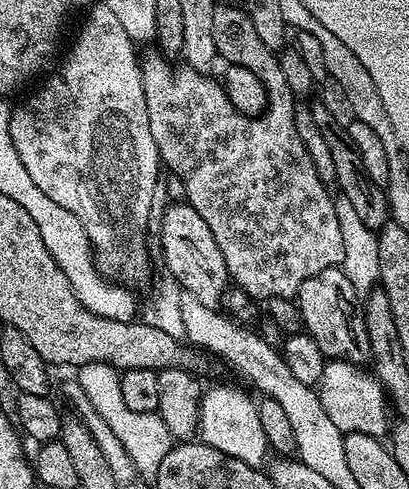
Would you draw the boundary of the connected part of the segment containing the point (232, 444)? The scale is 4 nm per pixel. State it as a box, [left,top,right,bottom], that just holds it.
[199,387,270,467]

